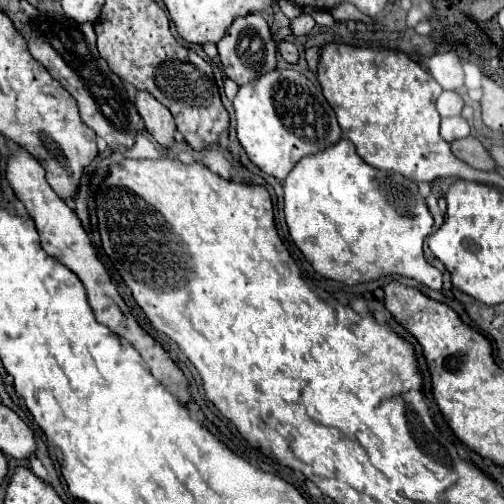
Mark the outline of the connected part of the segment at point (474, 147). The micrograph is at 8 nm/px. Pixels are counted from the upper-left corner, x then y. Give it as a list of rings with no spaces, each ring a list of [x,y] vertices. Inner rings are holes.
[[[468,137],[468,139],[460,139],[452,143],[452,153],[474,169],[480,169],[480,171],[496,169],[496,161],[492,159],[492,155],[484,149],[484,145],[476,137]]]

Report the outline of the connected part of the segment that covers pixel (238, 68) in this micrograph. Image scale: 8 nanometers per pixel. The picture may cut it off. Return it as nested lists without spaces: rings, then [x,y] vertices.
[[[260,13],[234,19],[234,23],[226,29],[224,37],[216,43],[216,47],[224,73],[238,85],[244,85],[256,79],[256,75],[262,75],[264,71],[272,71],[276,67],[276,43],[272,39],[268,23]]]

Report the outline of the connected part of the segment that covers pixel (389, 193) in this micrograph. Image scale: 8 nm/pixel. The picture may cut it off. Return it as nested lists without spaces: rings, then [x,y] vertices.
[[[340,139],[340,143],[334,143],[316,155],[302,157],[292,167],[282,187],[284,215],[290,237],[320,275],[346,285],[366,283],[382,275],[404,275],[424,283],[430,289],[442,289],[442,273],[426,263],[422,253],[424,239],[430,235],[434,221],[418,193],[418,185],[402,175],[384,175],[364,163],[350,139]]]

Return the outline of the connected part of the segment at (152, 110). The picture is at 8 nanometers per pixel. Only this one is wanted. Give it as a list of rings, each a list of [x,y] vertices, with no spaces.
[[[136,91],[136,101],[134,101],[140,117],[146,123],[148,133],[162,145],[170,145],[174,141],[174,119],[170,111],[158,103],[148,91]]]

